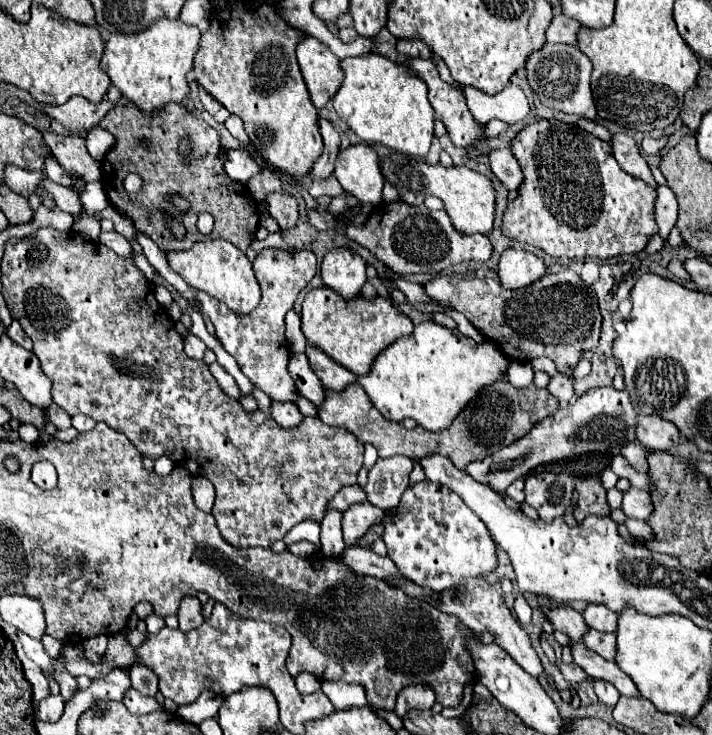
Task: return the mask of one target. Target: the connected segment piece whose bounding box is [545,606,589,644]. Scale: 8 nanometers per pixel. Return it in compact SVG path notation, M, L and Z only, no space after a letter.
M559 606L559 608L553 608L553 610L545 610L545 614L547 614L549 622L553 624L553 628L567 634L571 638L571 642L575 642L575 644L583 642L583 634L589 632L589 626L585 624L583 616L569 606Z

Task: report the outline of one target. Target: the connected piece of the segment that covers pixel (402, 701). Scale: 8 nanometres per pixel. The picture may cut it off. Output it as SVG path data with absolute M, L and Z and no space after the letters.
M407 686L397 696L395 714L401 718L405 716L405 712L409 712L409 708L431 710L433 704L435 704L435 694L429 686Z

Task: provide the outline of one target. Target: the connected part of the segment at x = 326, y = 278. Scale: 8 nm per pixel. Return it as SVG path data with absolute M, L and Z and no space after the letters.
M331 250L321 264L321 278L325 286L341 294L345 300L355 300L367 282L367 262L351 250Z

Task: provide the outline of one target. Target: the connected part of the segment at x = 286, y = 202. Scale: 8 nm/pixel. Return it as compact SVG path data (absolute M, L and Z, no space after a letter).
M275 192L275 194L269 194L267 202L269 202L269 212L277 220L281 230L289 230L295 226L299 218L295 196L291 196L289 192Z

